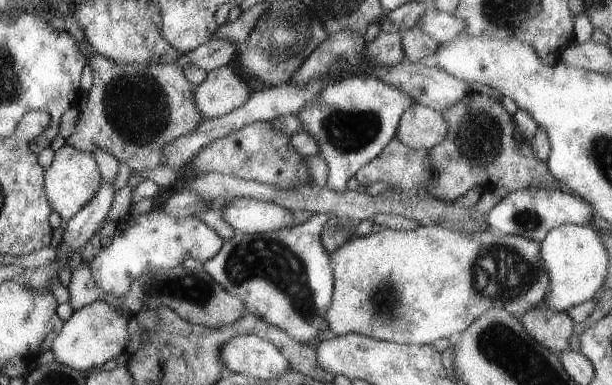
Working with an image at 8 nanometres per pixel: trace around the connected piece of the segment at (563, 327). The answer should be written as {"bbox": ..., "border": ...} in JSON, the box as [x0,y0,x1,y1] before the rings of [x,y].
{"bbox":[519,307,575,355],"border":[[[537,307],[519,319],[531,338],[551,349],[553,353],[560,355],[570,350],[569,340],[575,334],[575,322],[567,312],[557,313]]]}

